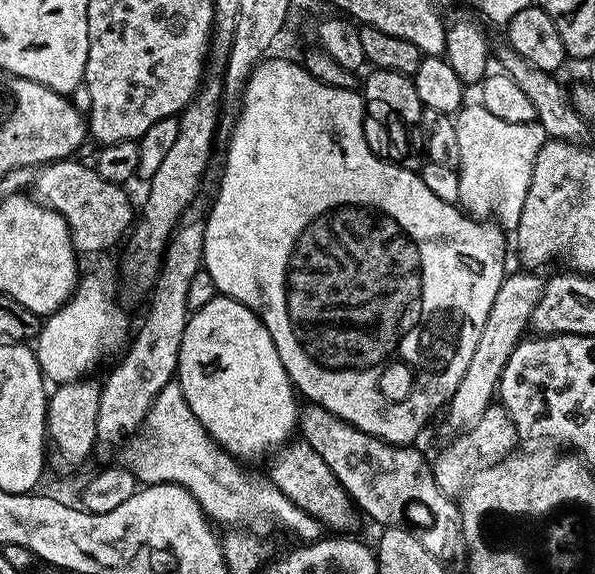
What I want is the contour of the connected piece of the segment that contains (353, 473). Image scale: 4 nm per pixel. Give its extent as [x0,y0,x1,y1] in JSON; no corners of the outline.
[298,403,461,528]

